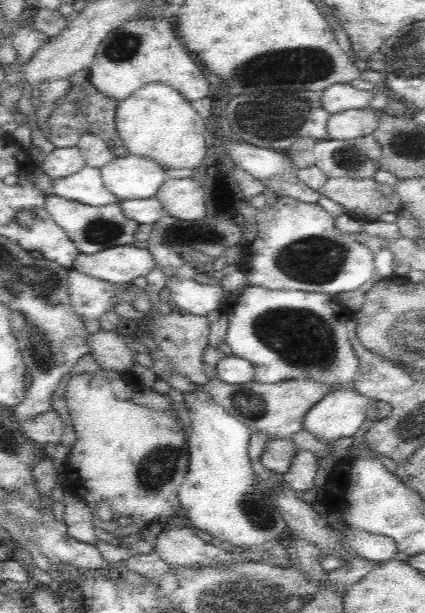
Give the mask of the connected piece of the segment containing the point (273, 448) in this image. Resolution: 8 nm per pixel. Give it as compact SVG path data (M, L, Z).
M269 438L264 444L264 452L260 456L261 463L267 471L282 477L293 462L293 457L297 454L297 446L290 438Z

